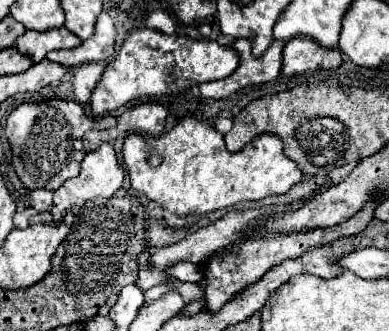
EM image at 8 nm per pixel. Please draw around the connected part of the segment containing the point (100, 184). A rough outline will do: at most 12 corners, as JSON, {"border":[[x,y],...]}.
{"border":[[115,148],[85,154],[77,178],[53,192],[55,222],[75,206],[111,198],[125,172]]}

